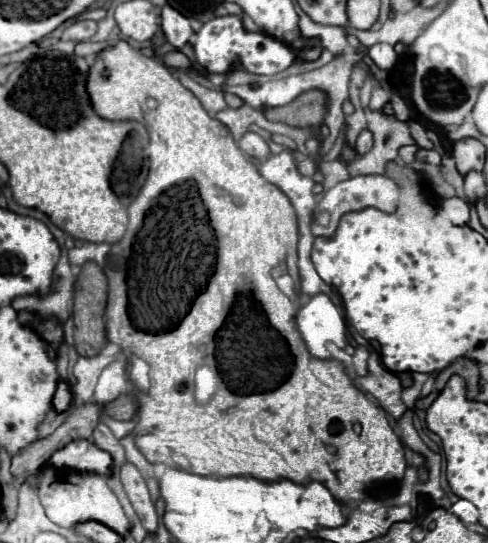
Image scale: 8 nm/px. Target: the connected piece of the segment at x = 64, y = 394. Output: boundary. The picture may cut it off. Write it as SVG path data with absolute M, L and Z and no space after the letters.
M60 380L60 382L58 382L58 388L56 388L56 394L54 394L54 398L52 398L54 410L56 410L58 414L62 414L62 412L66 412L66 410L72 406L72 402L74 402L74 394L72 394L68 382L66 382L66 380Z

